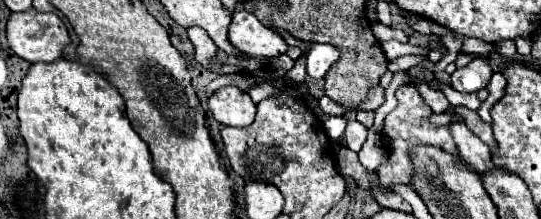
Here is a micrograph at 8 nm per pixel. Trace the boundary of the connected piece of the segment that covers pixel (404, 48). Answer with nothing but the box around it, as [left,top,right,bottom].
[382,40,429,60]

